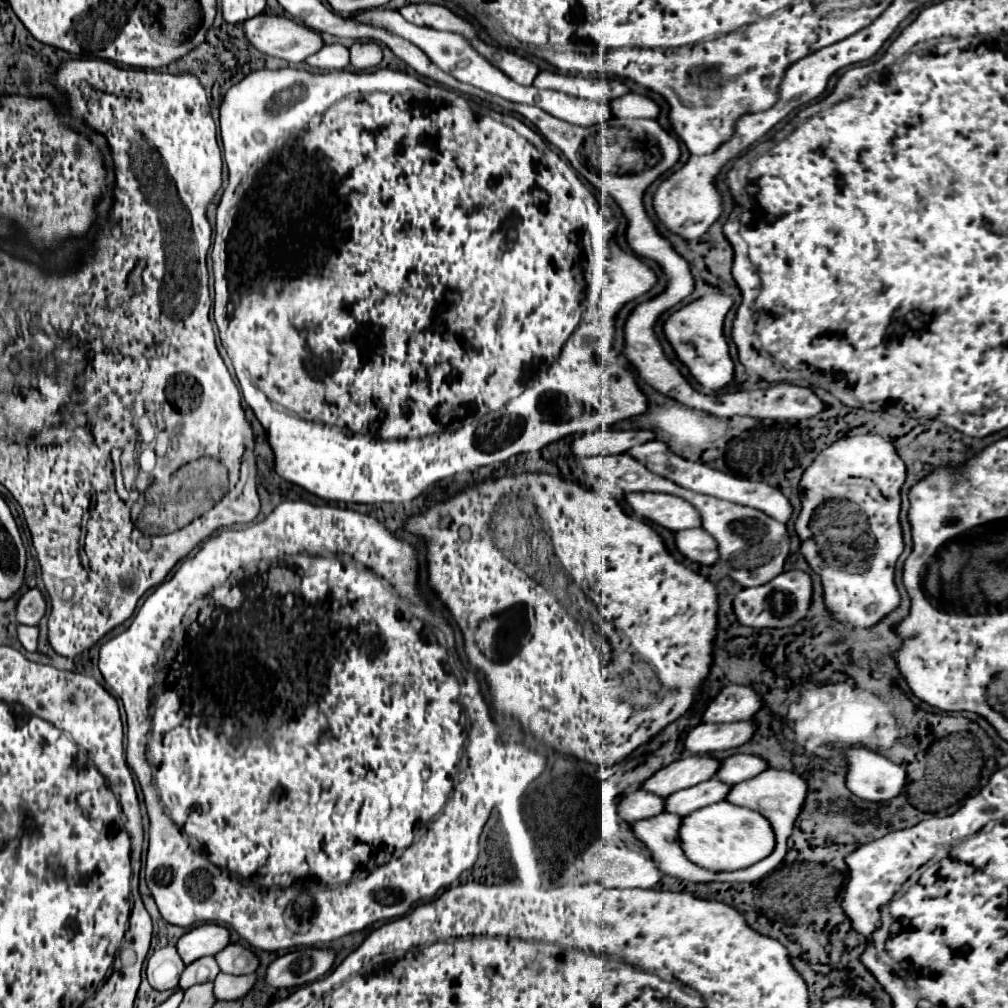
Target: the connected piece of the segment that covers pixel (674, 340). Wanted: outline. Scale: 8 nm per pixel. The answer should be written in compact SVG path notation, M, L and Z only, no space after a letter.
M708 294L708 296L702 296L690 304L686 304L678 312L674 312L664 324L664 334L666 334L668 342L672 344L674 352L688 366L688 370L696 378L696 382L702 384L702 388L706 388L706 390L720 390L734 376L734 362L730 358L728 342L722 332L724 318L726 318L728 310L732 308L732 304L734 304L734 300L726 294Z

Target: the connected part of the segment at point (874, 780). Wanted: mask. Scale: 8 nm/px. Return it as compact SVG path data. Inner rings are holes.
M848 750L846 786L862 800L882 802L896 798L906 784L906 770L892 760L866 750Z

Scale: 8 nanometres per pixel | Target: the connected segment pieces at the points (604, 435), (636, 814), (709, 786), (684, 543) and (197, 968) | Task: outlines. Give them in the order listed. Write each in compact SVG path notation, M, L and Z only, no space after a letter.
M598 428L596 432L582 434L572 442L576 456L600 456L600 454L624 454L632 446L654 440L654 430L610 430Z
M636 790L620 802L620 814L628 824L656 816L660 812L664 812L664 798L658 798L656 794L644 790Z
M710 778L702 784L696 784L692 788L686 788L686 790L680 790L680 792L674 792L672 796L668 796L666 812L672 812L672 814L678 814L684 818L698 808L722 802L726 798L726 794L730 792L730 788L732 786L724 784L722 780Z
M702 528L676 532L676 546L688 560L706 566L716 564L720 556L716 548L716 540L712 540L712 536L708 536L708 532L704 532Z
M212 956L200 958L200 960L196 960L196 962L192 962L192 964L186 966L186 970L180 976L180 988L186 990L186 988L190 988L194 984L210 982L218 974L220 974L220 968L218 968L218 964L216 964L216 960Z

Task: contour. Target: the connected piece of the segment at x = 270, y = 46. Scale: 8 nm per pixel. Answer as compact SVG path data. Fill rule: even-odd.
M260 14L248 22L244 22L244 32L248 36L248 40L264 54L268 56L278 56L278 58L284 58L288 62L304 62L308 56L312 56L314 52L318 52L324 42L322 42L322 36L320 32L308 28L306 24L302 22L296 22L292 18L286 18L286 16L268 16L268 14Z

